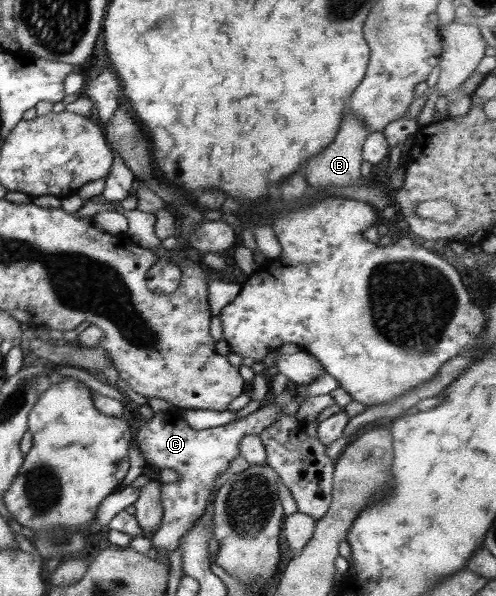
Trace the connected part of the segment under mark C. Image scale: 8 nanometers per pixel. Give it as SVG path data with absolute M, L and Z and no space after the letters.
M299 400L290 401L284 406L264 403L251 415L227 425L210 429L192 429L182 419L177 410L154 413L152 419L146 421L140 415L139 425L133 425L137 431L138 448L144 456L146 465L158 469L173 469L180 479L176 483L160 483L155 490L161 494L163 516L159 528L150 538L153 551L170 553L180 546L180 541L195 526L209 506L209 499L218 477L228 470L230 459L240 454L239 444L246 435L259 436L265 428L272 425L282 414L298 412Z

